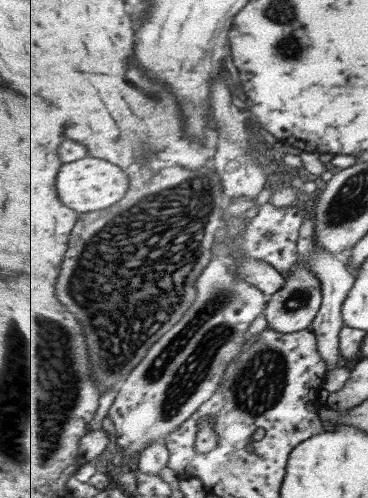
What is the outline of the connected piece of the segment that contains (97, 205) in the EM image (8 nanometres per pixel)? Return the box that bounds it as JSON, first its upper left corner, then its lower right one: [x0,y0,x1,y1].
[58,158,130,214]

